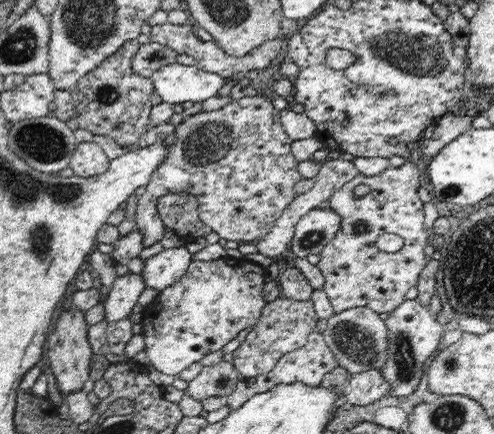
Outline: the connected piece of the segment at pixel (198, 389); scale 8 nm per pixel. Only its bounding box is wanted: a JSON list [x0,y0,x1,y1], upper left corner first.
[185,360,241,399]

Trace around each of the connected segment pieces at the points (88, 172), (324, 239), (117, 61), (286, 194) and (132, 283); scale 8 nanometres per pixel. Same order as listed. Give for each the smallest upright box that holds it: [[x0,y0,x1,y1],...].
[[69,141,111,178],[292,208,342,258],[71,38,153,147],[136,94,303,248],[103,274,144,324]]

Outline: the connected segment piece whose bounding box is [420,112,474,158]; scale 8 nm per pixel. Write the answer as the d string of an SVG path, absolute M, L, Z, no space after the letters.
M452 112L443 114L436 124L434 124L436 126L434 133L426 141L426 147L420 153L426 154L428 158L432 158L448 142L458 138L458 135L462 135L464 132L473 129L473 120L474 116L457 116L452 114Z

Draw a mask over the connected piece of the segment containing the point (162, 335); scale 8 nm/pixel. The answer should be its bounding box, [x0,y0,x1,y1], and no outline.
[140,257,266,377]

